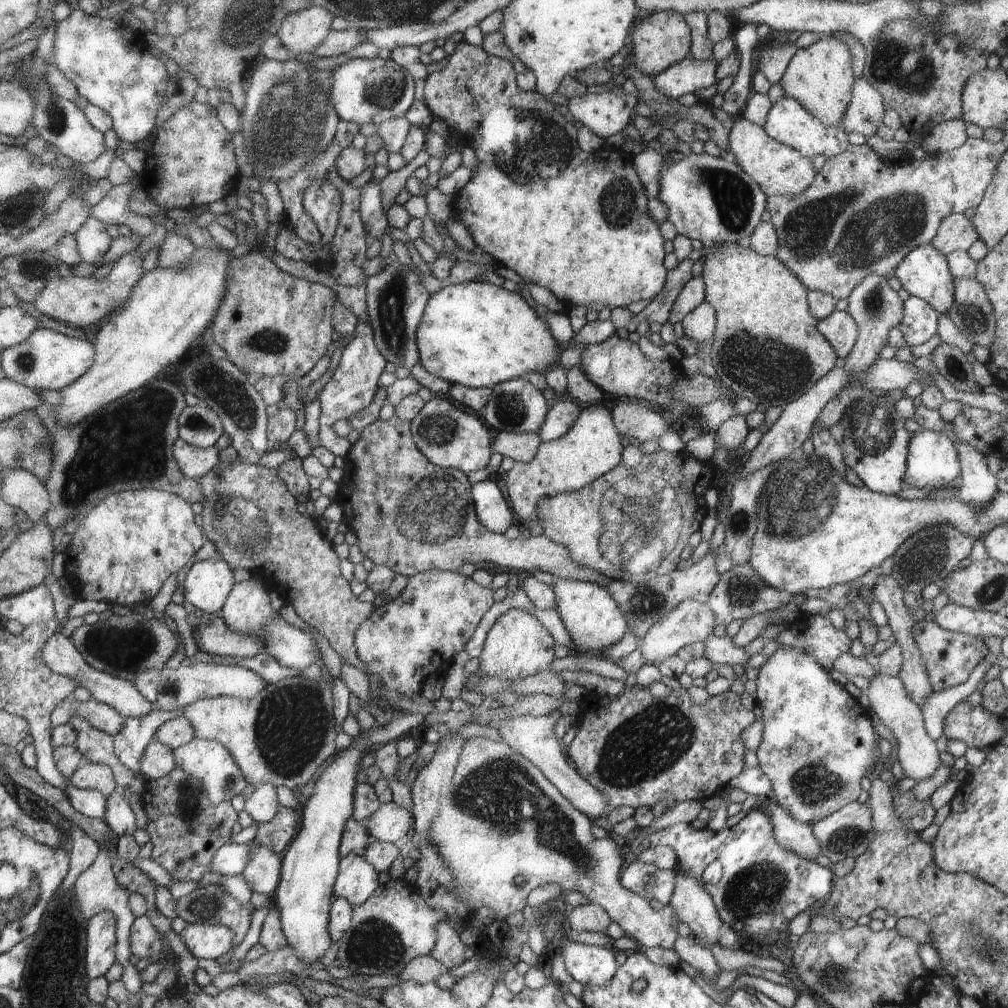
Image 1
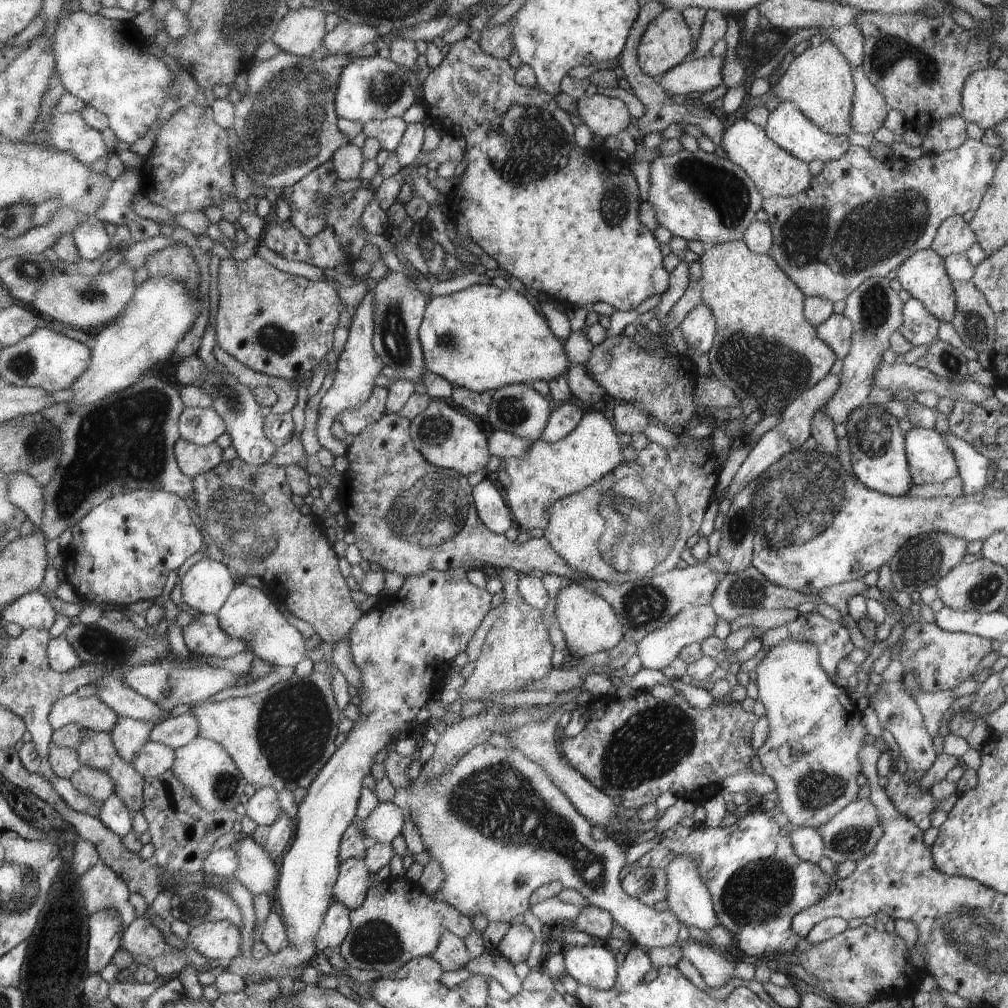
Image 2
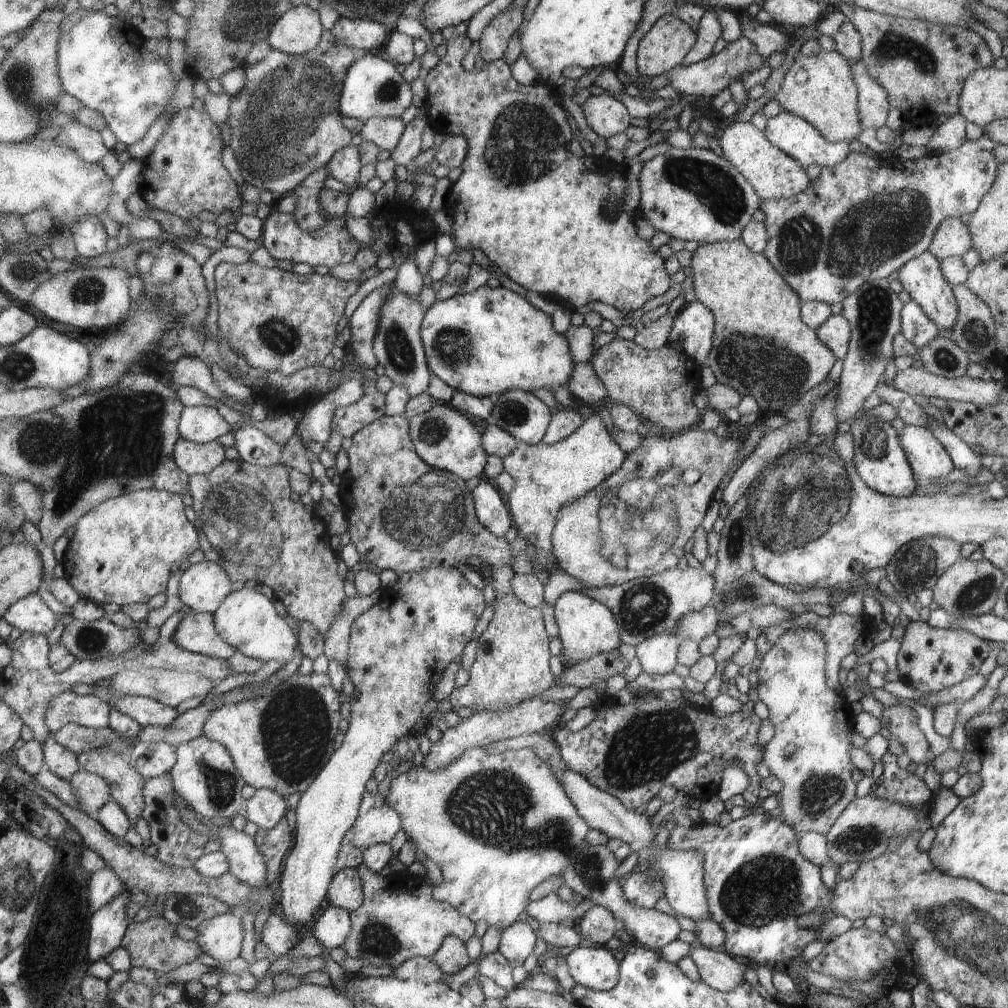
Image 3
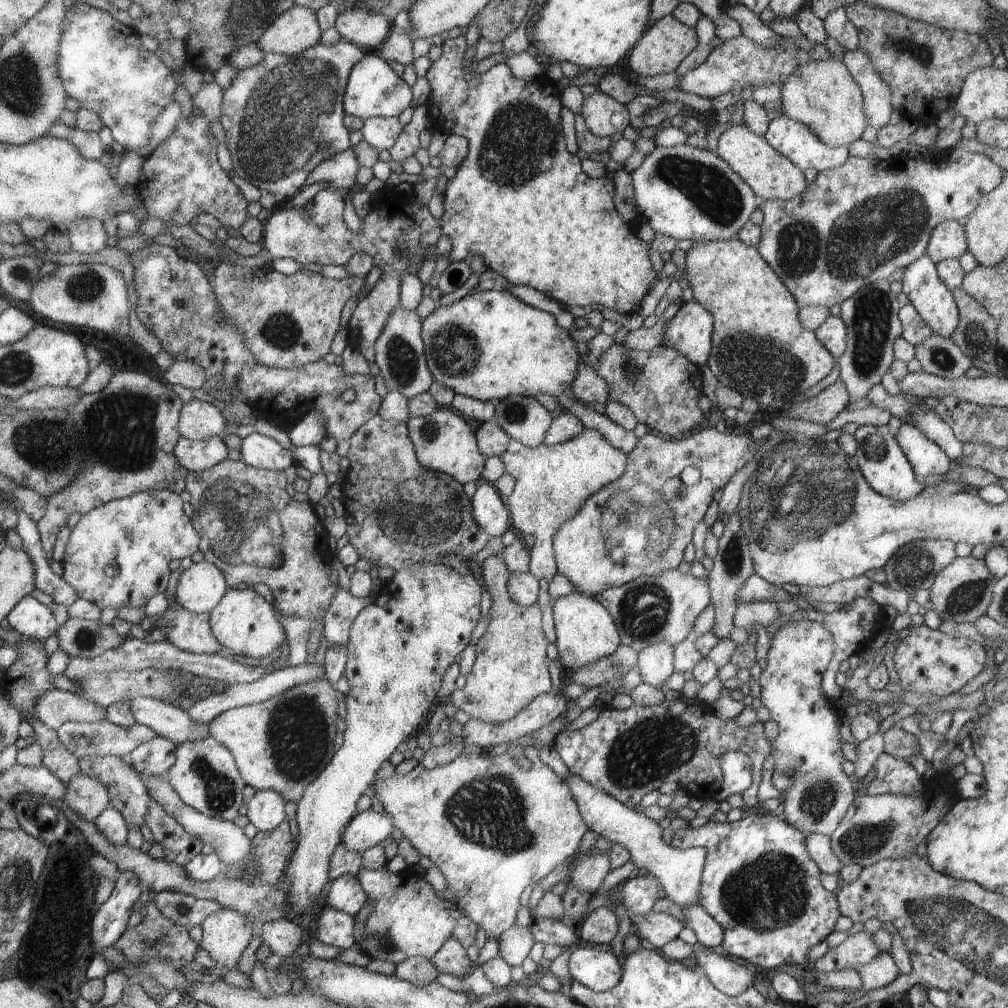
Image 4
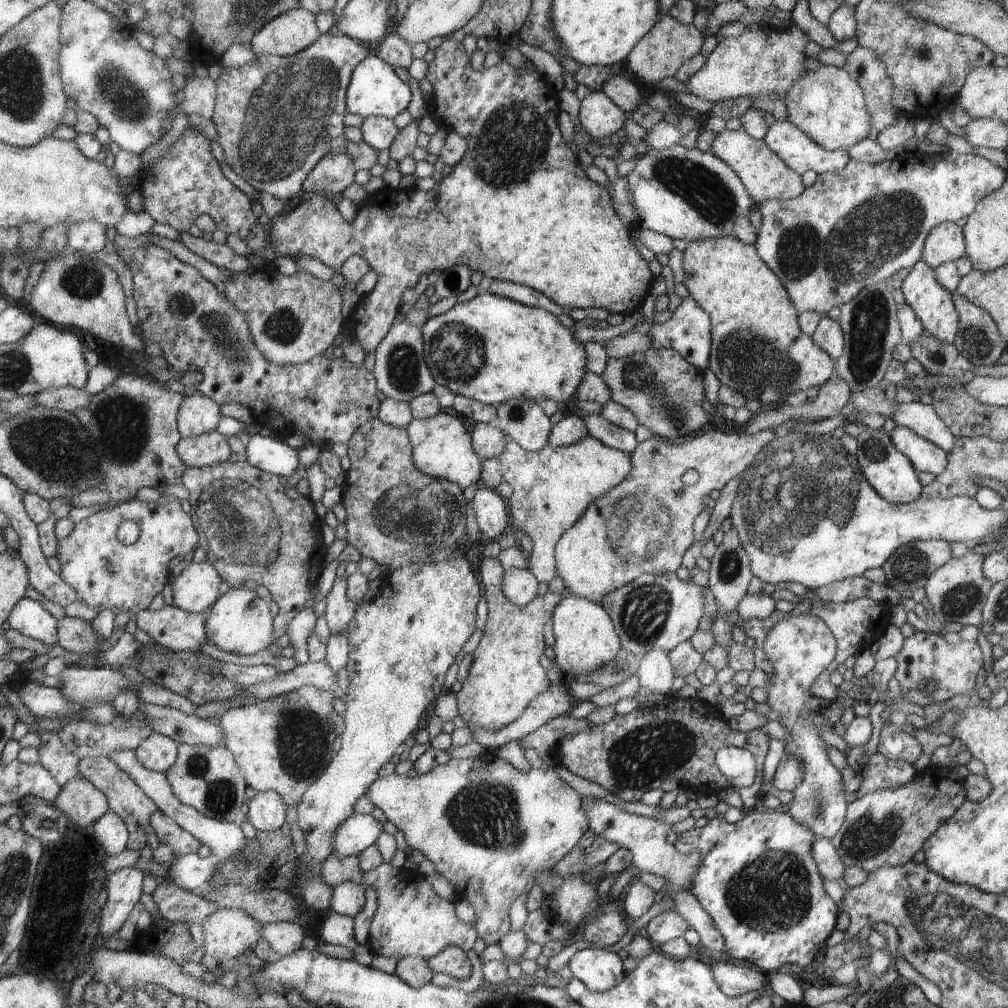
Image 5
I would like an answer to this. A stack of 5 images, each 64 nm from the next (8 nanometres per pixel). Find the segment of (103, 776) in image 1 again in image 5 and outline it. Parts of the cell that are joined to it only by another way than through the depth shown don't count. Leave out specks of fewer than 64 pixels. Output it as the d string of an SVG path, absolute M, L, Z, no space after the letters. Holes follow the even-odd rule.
M82 776L66 782L51 803L76 827L85 831L109 811L106 795Z

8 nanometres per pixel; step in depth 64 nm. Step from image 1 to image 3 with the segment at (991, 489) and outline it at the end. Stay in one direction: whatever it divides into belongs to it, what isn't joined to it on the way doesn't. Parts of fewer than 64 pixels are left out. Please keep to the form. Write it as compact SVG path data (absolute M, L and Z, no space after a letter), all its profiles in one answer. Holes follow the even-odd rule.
M930 418L926 428L941 442L948 451L952 462L965 474L976 476L980 472L981 456L978 456L951 428Z

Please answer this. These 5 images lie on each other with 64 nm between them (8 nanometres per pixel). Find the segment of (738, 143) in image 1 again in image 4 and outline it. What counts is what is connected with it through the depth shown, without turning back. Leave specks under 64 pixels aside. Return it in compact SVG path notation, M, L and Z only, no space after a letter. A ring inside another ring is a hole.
M746 124L731 126L722 132L718 138L716 154L725 159L762 200L788 200L804 193L808 188L803 171L794 166L789 158L771 147L763 136L752 132Z

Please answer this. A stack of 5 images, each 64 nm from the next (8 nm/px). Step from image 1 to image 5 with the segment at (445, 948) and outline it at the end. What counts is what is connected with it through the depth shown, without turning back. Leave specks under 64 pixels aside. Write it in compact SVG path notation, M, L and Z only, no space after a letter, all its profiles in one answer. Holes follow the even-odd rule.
M450 945L436 957L427 959L426 962L432 972L444 972L460 980L470 978L472 974L472 964L466 951L454 945Z

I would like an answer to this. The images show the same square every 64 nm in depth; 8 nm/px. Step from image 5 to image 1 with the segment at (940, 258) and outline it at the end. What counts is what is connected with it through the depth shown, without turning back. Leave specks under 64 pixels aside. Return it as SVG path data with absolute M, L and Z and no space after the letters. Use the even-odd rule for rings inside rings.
M952 213L942 220L931 245L948 256L954 251L967 251L978 239L971 220L964 213Z

